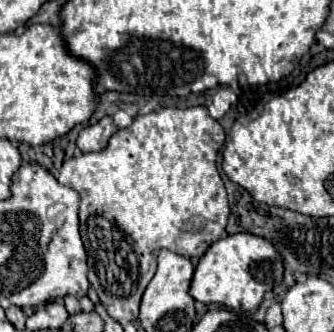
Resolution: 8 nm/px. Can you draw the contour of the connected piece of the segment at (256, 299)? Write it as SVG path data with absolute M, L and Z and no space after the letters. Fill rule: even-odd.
M244 232L232 234L214 242L200 258L192 278L190 294L202 304L216 304L234 312L256 312L262 304L264 292L272 290L282 280L282 274L282 258L268 240Z

